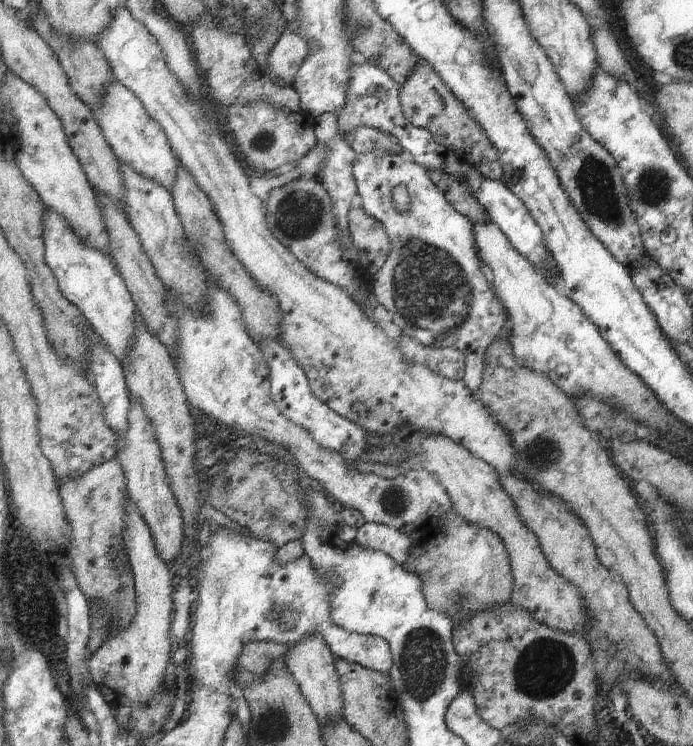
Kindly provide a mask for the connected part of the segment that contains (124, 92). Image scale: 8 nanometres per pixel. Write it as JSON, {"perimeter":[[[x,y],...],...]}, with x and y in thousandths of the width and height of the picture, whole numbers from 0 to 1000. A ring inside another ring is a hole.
{"perimeter":[[[163,105],[153,117],[147,142],[133,150],[156,196],[173,218],[188,221],[199,233],[227,244],[240,255],[250,253],[258,214],[251,209],[234,170],[211,150],[189,121]]]}

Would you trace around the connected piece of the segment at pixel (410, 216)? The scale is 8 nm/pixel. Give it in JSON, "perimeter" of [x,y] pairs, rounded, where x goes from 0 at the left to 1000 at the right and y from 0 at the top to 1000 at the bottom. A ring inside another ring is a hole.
{"perimeter":[[[553,201],[515,206],[508,218],[508,231],[515,260],[522,265],[522,279],[528,287],[554,302],[564,324],[557,351],[538,367],[537,397],[545,408],[569,421],[569,437],[577,437],[583,450],[595,450],[615,464],[652,465],[667,472],[671,477],[667,512],[678,523],[690,521],[696,512],[703,466],[722,453],[737,461],[740,434],[729,410],[714,398],[694,363],[694,349],[683,316],[683,298],[648,272],[642,260],[620,241],[616,227],[600,217],[584,216],[577,206],[567,208]],[[574,248],[583,248],[592,261],[593,280],[589,286],[569,279],[564,255]]]}

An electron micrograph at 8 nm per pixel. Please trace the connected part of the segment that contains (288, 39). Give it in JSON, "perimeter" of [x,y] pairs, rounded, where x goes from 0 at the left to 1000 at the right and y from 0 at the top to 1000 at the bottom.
{"perimeter":[[[413,32],[404,51],[387,71],[385,94],[395,106],[403,106],[408,115],[421,117],[427,98],[442,80],[444,71],[443,54]]]}

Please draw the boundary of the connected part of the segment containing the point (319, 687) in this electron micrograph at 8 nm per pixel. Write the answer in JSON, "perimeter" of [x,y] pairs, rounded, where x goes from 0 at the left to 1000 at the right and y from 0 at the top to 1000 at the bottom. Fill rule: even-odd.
{"perimeter":[[[453,851],[440,859],[417,866],[411,890],[433,921],[436,933],[452,952],[460,971],[473,973],[491,964],[495,953],[495,933],[488,902],[483,897],[485,881],[463,853]]]}

